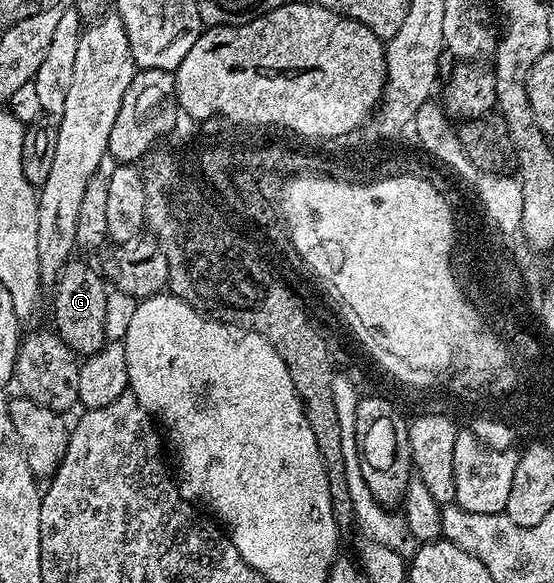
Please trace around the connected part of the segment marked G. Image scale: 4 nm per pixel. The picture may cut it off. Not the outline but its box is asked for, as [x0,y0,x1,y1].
[52,260,110,356]

